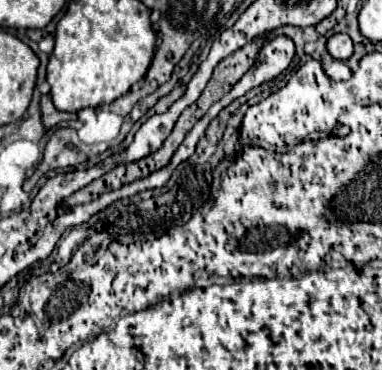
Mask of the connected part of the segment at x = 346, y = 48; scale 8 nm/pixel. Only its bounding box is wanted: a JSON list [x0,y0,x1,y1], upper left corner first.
[327,33,353,59]

